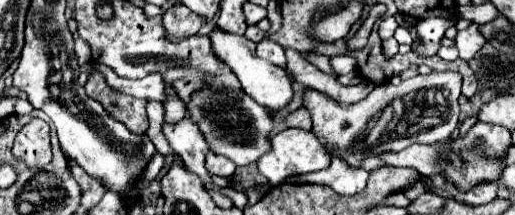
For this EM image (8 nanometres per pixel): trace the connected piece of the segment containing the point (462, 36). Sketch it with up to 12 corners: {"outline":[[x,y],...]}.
{"outline":[[471,22],[457,32],[459,58],[471,60],[485,40]]}

